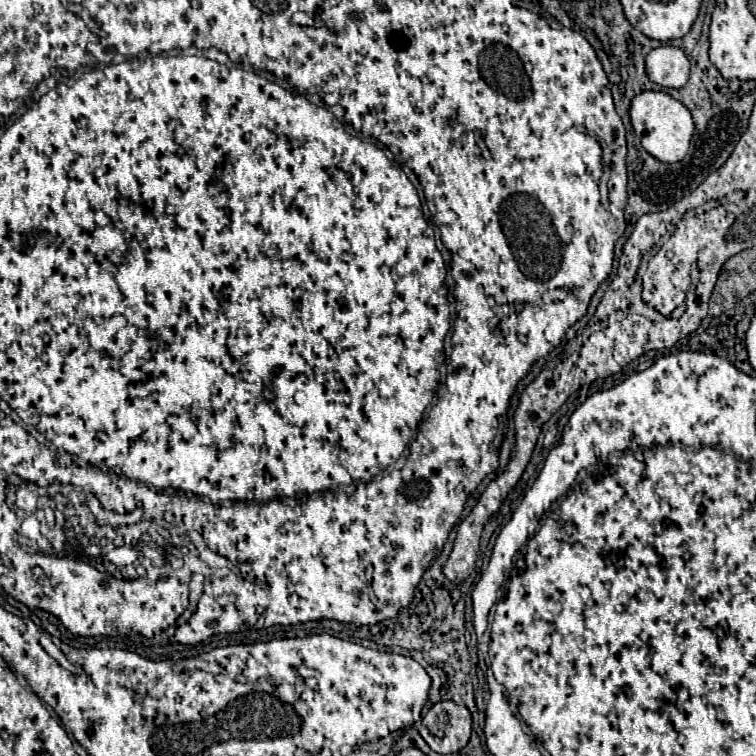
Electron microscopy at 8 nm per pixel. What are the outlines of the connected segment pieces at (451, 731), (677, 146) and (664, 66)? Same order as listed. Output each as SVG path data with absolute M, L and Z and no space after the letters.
M444 700L434 704L422 718L420 734L434 752L452 754L468 744L470 728L472 718L468 708L452 700Z
M644 90L644 92L636 94L630 104L630 120L632 120L634 132L640 138L644 150L650 152L656 160L674 164L686 156L690 138L694 132L692 114L682 102L678 102L670 94L654 92L654 90Z
M658 46L646 56L646 74L666 88L682 88L688 82L690 62L682 48Z

